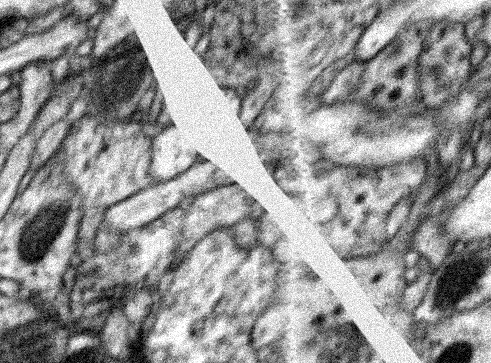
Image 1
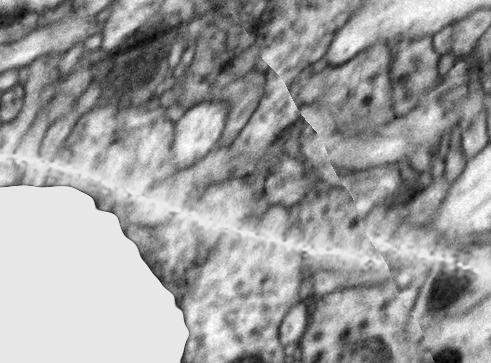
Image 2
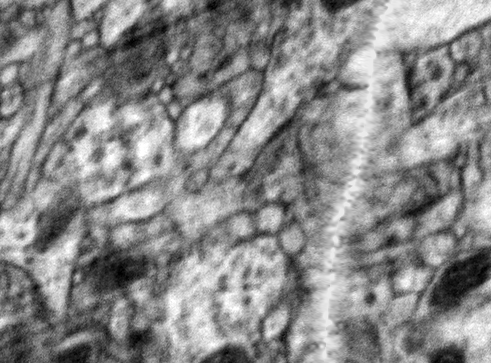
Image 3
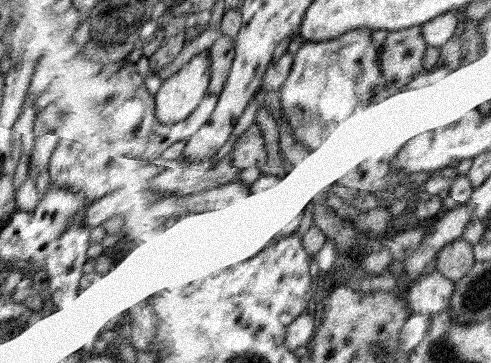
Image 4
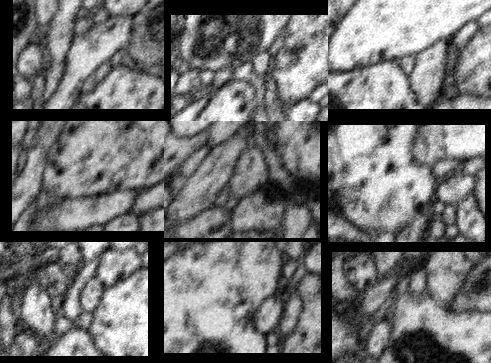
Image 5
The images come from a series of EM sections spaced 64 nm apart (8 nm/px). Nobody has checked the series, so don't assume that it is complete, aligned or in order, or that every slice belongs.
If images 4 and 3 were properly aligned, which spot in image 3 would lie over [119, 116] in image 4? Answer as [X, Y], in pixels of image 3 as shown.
[142, 145]

